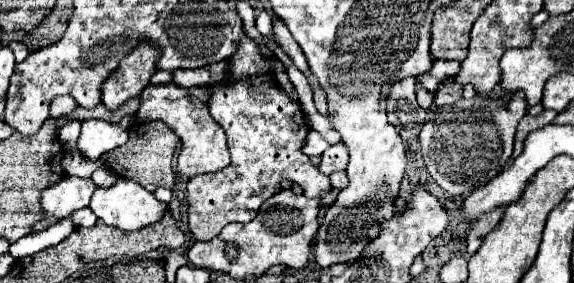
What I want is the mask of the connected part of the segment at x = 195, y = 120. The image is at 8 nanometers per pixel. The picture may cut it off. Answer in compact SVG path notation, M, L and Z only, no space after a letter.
M173 82L157 84L157 86L149 84L145 88L145 92L141 94L141 106L137 110L137 116L145 122L149 122L149 120L165 122L181 138L181 150L177 156L177 174L183 180L191 180L197 174L217 172L229 164L225 132L223 132L223 128L217 128L217 122L211 118L211 114L207 110L209 96L211 96L211 92L205 86L181 88Z

